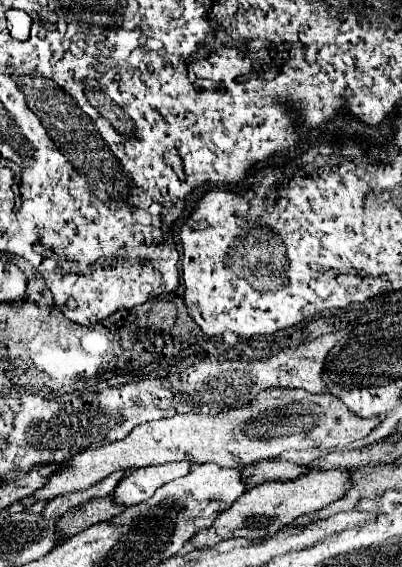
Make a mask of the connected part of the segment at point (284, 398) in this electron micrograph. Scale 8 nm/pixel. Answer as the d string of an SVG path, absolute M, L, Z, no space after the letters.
M270 388L260 392L250 404L234 410L224 410L220 414L176 414L172 418L140 424L124 440L88 448L72 456L60 470L48 476L46 486L36 490L26 500L20 500L26 508L40 500L52 500L76 490L86 490L98 484L112 472L118 470L138 470L154 464L188 460L192 464L218 464L222 468L242 468L246 464L274 458L286 450L304 448L336 448L346 446L358 438L364 438L376 420L364 420L352 414L336 396L332 394L310 394L306 390L284 390Z

